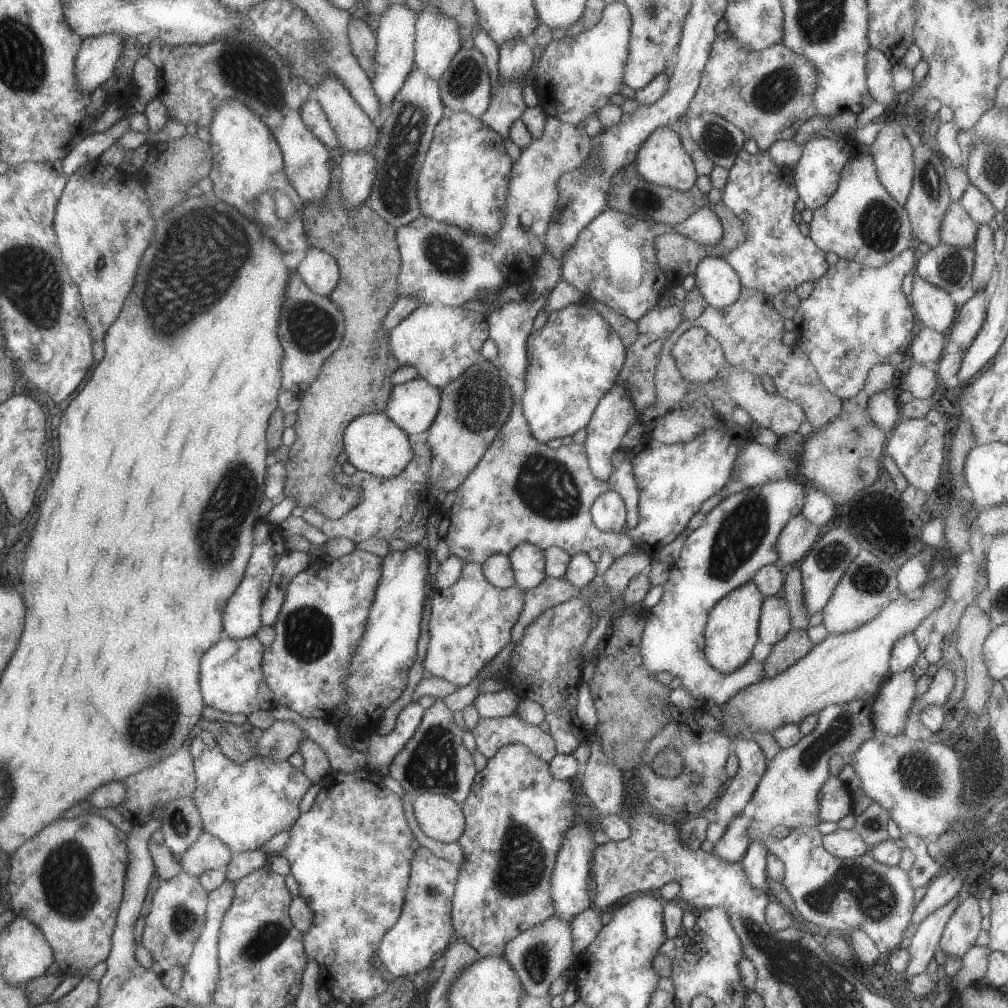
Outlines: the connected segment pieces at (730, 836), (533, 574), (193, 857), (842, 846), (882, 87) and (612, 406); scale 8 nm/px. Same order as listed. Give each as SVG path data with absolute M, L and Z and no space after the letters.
M742 812L728 820L721 838L715 842L712 853L725 862L741 860L750 843L748 826L753 822L744 817Z
M530 542L521 543L509 555L516 570L516 581L523 590L539 586L547 577L545 551Z
M204 831L196 844L182 856L179 856L183 870L199 877L206 870L227 868L235 858L232 846L221 837Z
M836 829L820 838L823 848L831 856L840 859L852 859L869 852L869 847L857 836L857 833L845 829Z
M869 49L865 55L868 60L866 65L866 85L868 86L873 101L889 106L897 101L893 91L893 79L890 60L877 49Z
M616 382L612 388L600 398L599 404L596 406L595 412L592 414L591 420L586 426L586 440L584 447L588 455L590 470L594 477L605 480L612 473L612 454L619 449L619 442L623 438L623 434L635 424L639 422L639 412L634 407L630 392L623 383Z

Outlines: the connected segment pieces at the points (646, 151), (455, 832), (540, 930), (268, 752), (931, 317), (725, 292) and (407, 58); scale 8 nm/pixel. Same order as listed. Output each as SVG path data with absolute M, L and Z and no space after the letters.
M658 126L649 134L637 149L635 161L636 169L649 183L681 192L691 189L697 178L689 153L682 147L678 134L668 126Z
M425 793L413 801L413 810L422 832L440 845L459 842L466 831L463 807L449 794Z
M553 915L545 922L522 932L507 946L505 957L514 966L529 996L542 997L549 994L553 982L571 970L577 957L574 951L574 932L571 921Z
M276 719L264 731L258 744L259 757L271 757L276 761L284 761L299 750L301 743L308 738L295 721Z
M913 273L912 289L907 297L914 316L918 318L925 327L940 333L947 334L949 332L950 326L956 319L958 309L955 308L953 300L945 291L938 289L932 284L926 283L917 273Z
M703 257L696 266L693 274L695 276L694 286L699 289L701 296L705 299L707 305L721 309L737 300L741 292L741 284L737 273L727 261L721 257Z
M394 4L383 13L378 26L376 77L372 80L384 107L391 106L396 94L416 68L417 23L419 14L410 6Z

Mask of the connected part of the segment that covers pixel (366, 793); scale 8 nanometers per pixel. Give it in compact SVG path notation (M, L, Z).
M368 767L354 773L334 772L323 783L313 808L301 814L296 825L293 826L292 839L289 846L287 846L280 856L283 856L289 862L291 873L299 884L300 896L313 909L314 919L312 925L304 934L304 945L307 958L320 964L321 981L333 999L343 1001L347 1004L362 1002L367 1006L369 1004L379 1003L380 997L388 991L390 987L388 980L381 976L381 972L373 966L371 960L373 960L373 956L379 956L380 946L384 941L384 936L400 921L401 915L404 912L406 896L410 887L413 859L421 847L421 844L415 838L415 834L413 834L413 830L411 830L411 826L409 826L409 822L407 822L403 800L395 792L384 787L380 774L375 772L375 770L370 770Z

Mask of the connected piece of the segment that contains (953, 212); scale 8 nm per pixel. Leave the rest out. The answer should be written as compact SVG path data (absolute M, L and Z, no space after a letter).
M951 201L941 221L940 242L957 248L971 249L976 237L976 224L959 201Z

